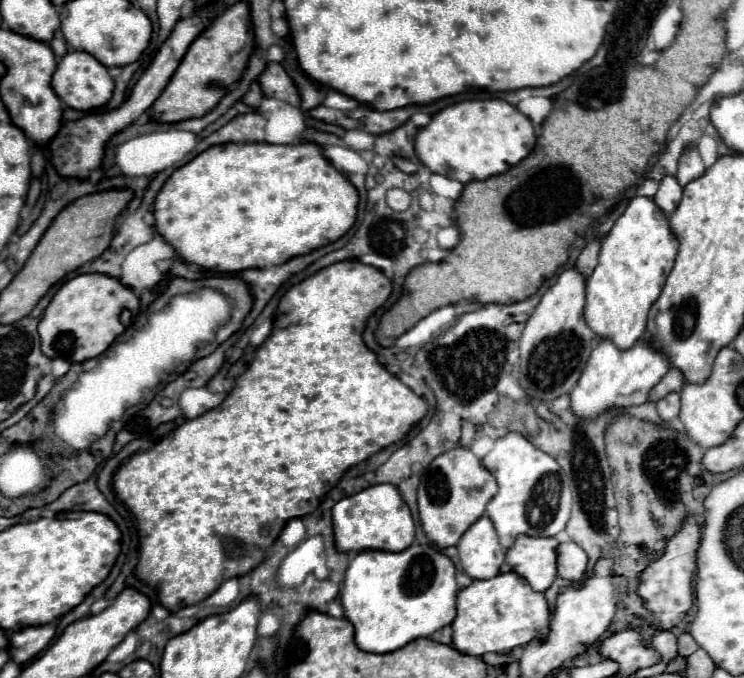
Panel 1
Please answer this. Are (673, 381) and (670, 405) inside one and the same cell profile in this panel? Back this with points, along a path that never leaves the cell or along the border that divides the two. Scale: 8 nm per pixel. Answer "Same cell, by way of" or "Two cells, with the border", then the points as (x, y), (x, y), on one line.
Two cells, with the border (656, 404), (657, 402), (660, 402), (660, 399), (664, 399), (664, 397), (666, 397), (668, 393), (681, 392)

